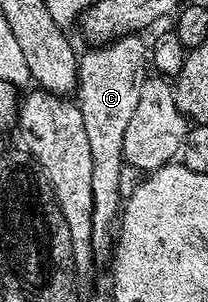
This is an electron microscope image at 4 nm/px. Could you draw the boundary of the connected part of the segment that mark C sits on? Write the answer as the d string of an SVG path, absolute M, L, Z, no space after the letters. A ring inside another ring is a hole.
M131 34L111 44L91 47L91 52L81 53L78 62L76 103L84 118L88 147L92 150L92 246L98 258L111 255L116 225L124 207L124 134L140 99L141 86L148 77L148 44L142 38Z

